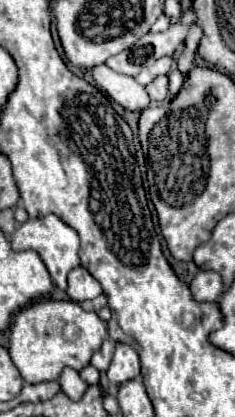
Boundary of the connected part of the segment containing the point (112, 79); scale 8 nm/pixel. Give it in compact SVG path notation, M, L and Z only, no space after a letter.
M105 64L95 66L91 70L97 86L107 92L115 102L119 102L125 110L145 110L149 106L149 94L147 90L137 84L131 76L123 76L119 72L113 72Z

